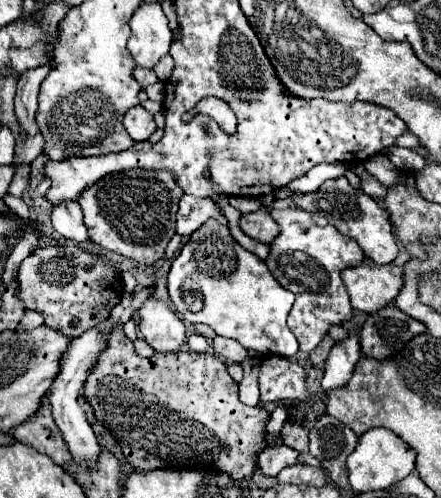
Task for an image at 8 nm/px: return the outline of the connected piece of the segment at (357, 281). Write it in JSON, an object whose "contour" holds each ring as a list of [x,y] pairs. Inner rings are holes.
{"contour":[[[363,261],[357,267],[343,271],[343,283],[349,291],[353,309],[375,313],[385,305],[391,305],[403,285],[403,267],[395,263],[375,265]]]}

